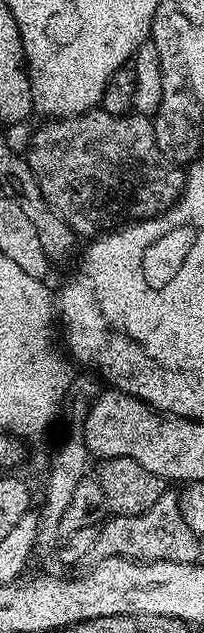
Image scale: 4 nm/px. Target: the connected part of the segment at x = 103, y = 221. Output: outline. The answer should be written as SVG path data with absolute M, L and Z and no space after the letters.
M96 107L78 117L47 119L42 123L44 125L39 125L31 134L25 156L45 199L80 238L94 239L110 230L116 224L115 205L121 212L128 213L128 218L142 219L166 214L183 196L187 174L163 154L161 147L157 147L152 118L134 111L118 117L109 115L102 107Z

